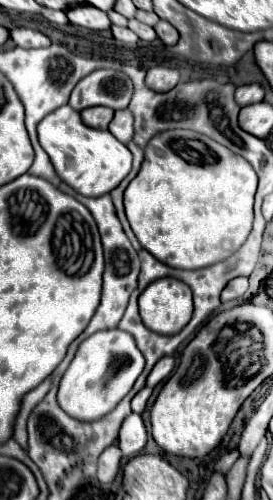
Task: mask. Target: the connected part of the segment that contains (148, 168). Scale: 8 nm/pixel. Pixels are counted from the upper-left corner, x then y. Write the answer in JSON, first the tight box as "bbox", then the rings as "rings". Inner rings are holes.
{"bbox":[125,129,257,269],"rings":[[[173,129],[159,133],[145,147],[145,161],[125,189],[125,213],[141,247],[161,263],[175,269],[201,269],[227,259],[245,243],[253,223],[255,189],[257,173],[237,153],[203,133]]]}

